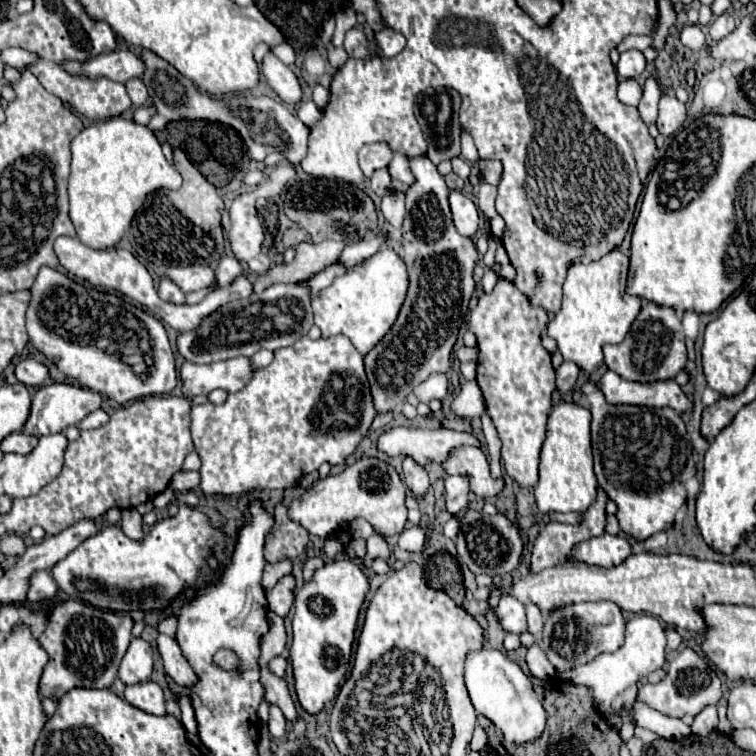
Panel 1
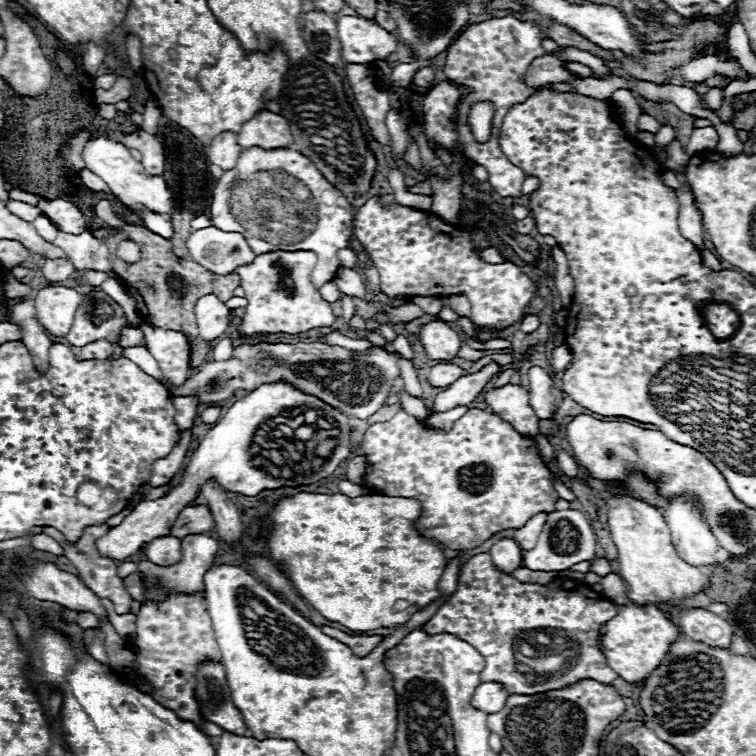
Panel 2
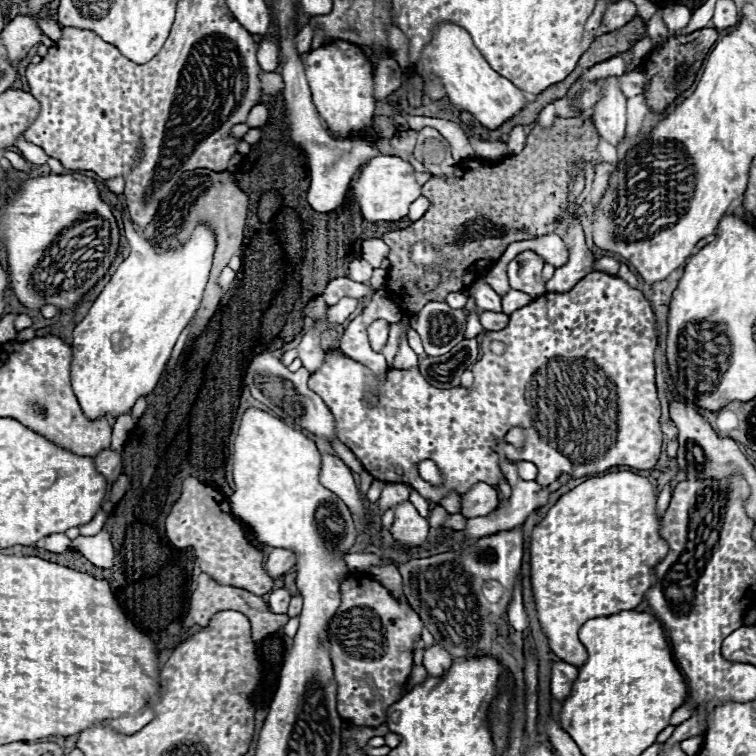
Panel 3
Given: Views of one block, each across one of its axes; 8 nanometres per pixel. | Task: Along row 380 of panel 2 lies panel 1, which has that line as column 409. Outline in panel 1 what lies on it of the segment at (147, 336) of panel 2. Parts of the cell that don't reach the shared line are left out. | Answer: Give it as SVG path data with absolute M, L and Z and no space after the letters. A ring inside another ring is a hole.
M394 154L390 166L388 166L388 172L392 178L404 182L404 184L412 184L414 182L414 176L410 172L410 166L408 166L408 158L402 156L402 154Z

